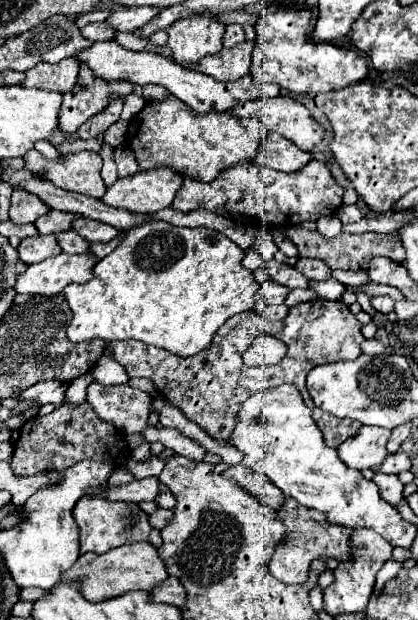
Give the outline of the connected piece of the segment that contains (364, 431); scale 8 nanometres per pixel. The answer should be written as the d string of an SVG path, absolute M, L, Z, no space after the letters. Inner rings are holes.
M362 426L354 436L344 440L336 452L340 460L348 468L364 470L364 468L378 468L382 460L388 456L386 442L390 438L390 430L378 426Z

